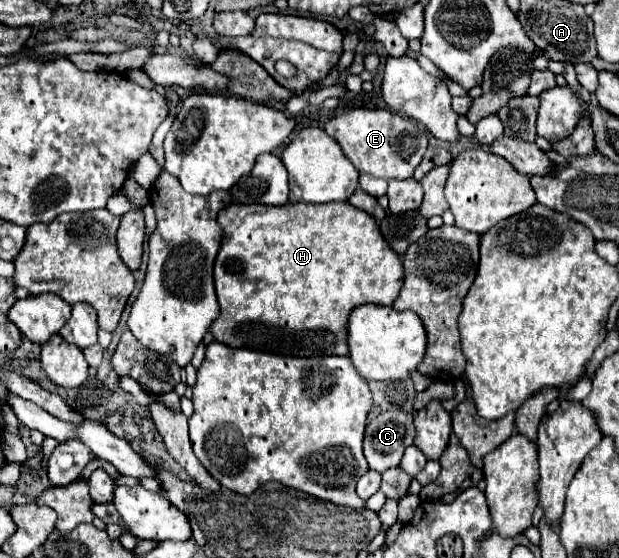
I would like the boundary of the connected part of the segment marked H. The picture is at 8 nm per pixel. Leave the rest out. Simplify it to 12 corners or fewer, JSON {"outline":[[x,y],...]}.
{"outline":[[351,203],[219,211],[219,343],[349,355],[403,261]]}

